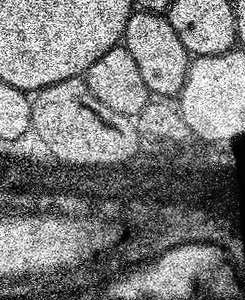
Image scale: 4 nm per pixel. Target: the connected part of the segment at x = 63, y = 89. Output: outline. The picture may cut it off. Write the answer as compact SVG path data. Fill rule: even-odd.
M71 76L68 80L54 82L45 88L39 88L31 97L32 124L35 133L56 153L56 162L71 161L73 164L112 163L117 160L129 160L133 157L136 141L140 139L135 119L131 115L123 116L109 101L99 100L90 90L87 79Z

